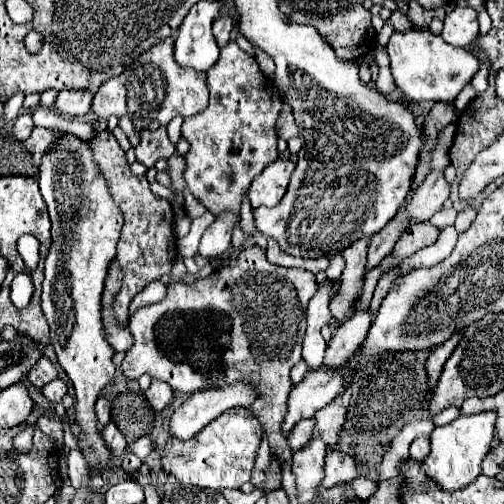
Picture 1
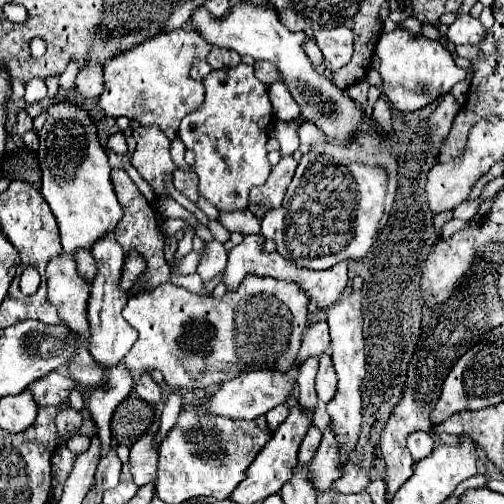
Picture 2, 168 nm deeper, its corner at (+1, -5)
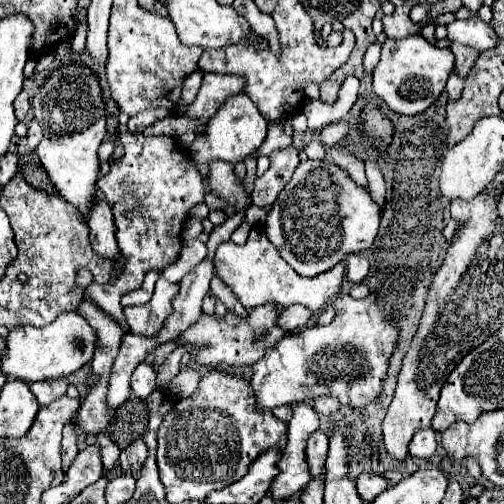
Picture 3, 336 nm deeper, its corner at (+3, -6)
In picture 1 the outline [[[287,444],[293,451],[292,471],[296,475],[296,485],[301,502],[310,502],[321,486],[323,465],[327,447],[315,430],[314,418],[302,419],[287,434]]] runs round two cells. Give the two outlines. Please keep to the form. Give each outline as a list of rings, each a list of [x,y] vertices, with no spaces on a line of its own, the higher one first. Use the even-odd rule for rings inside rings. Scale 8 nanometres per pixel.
[[[314,418],[298,421],[290,430],[290,433],[287,434],[287,444],[289,444],[290,450],[295,452],[302,449],[304,445],[309,443],[310,438],[312,438],[313,432],[315,431]]]
[[[315,431],[307,445],[293,452],[292,471],[296,475],[299,498],[303,503],[312,501],[318,486],[321,486],[327,450],[325,441]]]

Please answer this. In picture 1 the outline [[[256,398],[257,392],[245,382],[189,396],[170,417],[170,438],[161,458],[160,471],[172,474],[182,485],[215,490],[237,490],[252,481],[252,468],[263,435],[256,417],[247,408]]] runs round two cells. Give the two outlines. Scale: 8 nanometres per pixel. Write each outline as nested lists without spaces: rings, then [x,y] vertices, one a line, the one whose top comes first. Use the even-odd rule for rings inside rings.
[[[245,382],[226,388],[206,389],[193,393],[174,409],[169,420],[169,436],[181,441],[189,441],[227,409],[247,408],[256,398],[257,392]]]
[[[233,407],[216,417],[189,441],[170,437],[166,442],[159,469],[163,470],[164,474],[175,476],[182,485],[215,490],[222,488],[237,490],[244,483],[252,481],[252,468],[262,435],[260,424],[248,408]]]

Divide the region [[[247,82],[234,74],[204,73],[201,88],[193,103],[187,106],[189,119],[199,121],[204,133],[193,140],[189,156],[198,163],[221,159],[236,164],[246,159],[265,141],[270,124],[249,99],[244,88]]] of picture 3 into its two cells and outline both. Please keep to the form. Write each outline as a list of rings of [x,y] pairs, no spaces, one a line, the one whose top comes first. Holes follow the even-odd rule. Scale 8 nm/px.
[[[204,73],[199,92],[193,103],[187,106],[187,117],[199,121],[199,129],[204,132],[211,117],[215,116],[227,99],[246,94],[246,85],[244,78],[238,75]]]
[[[247,94],[235,95],[223,103],[215,116],[211,117],[204,133],[193,140],[189,156],[201,164],[208,164],[215,159],[236,164],[261,147],[269,128],[269,122],[261,115]]]

